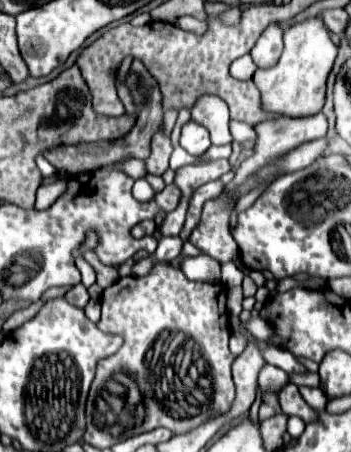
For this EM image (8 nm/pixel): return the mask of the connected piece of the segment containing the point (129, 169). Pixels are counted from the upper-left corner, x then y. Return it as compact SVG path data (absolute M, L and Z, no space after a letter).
M135 158L121 162L121 164L119 164L119 170L121 170L123 174L131 176L133 180L139 180L139 178L143 178L143 176L147 174L147 172L145 172L145 166L141 164L141 160L135 160Z

